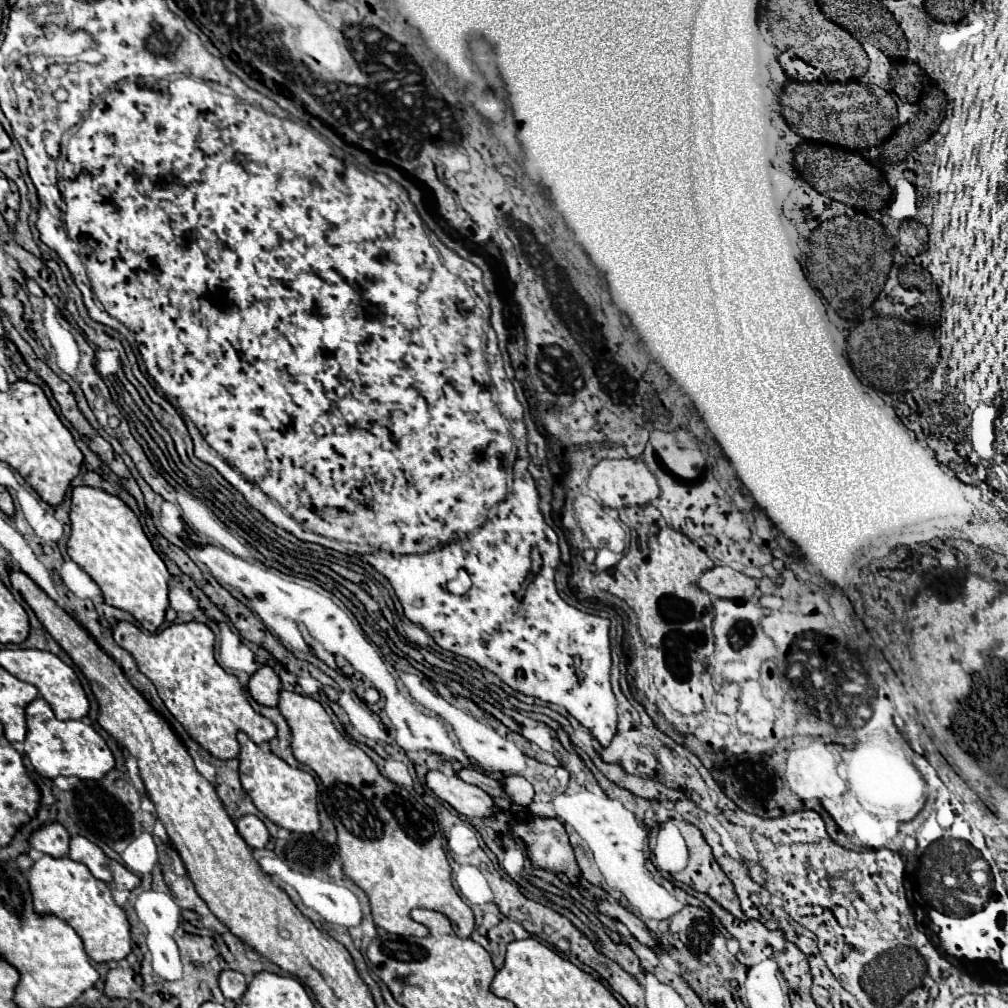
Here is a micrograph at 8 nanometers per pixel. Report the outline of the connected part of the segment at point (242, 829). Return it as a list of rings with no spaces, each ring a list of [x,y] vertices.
[[[246,815],[246,817],[238,819],[236,827],[238,827],[238,833],[242,835],[242,839],[244,839],[252,849],[254,849],[254,847],[256,847],[256,849],[258,849],[258,847],[264,847],[264,845],[268,843],[268,839],[270,839],[270,833],[268,833],[264,821],[258,819],[256,815]]]

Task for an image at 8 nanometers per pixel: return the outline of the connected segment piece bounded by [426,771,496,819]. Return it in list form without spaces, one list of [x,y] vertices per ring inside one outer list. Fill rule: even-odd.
[[[430,771],[426,775],[426,785],[446,803],[450,803],[464,817],[494,817],[496,807],[492,797],[476,785],[460,781],[456,775],[446,775],[442,771]]]

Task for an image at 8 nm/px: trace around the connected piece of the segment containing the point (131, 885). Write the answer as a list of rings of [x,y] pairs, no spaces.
[[[110,861],[110,871],[112,871],[112,887],[116,889],[132,891],[140,885],[140,877],[130,869],[126,869],[124,865],[120,865],[118,861]]]

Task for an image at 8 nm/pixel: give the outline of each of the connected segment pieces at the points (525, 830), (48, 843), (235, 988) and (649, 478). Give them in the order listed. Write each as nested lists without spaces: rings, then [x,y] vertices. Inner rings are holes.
[[[526,813],[526,815],[514,815],[514,821],[516,821],[516,825],[512,829],[512,835],[520,837],[526,843],[528,857],[534,863],[534,867],[550,869],[554,873],[564,873],[570,881],[580,879],[580,869],[574,861],[574,853],[568,843],[568,835],[564,831],[564,825],[558,819],[538,819],[538,817],[532,817],[530,813]]]
[[[48,823],[32,831],[30,847],[52,857],[64,857],[68,853],[70,835],[60,823]]]
[[[226,969],[220,973],[220,989],[222,989],[226,999],[240,1001],[240,997],[246,991],[246,977],[240,971]]]
[[[640,457],[634,459],[602,459],[594,465],[588,479],[588,489],[596,491],[606,507],[628,507],[628,505],[646,505],[660,495],[654,473],[646,467]]]

